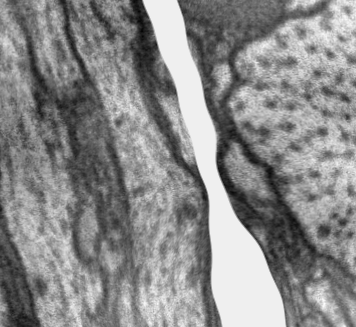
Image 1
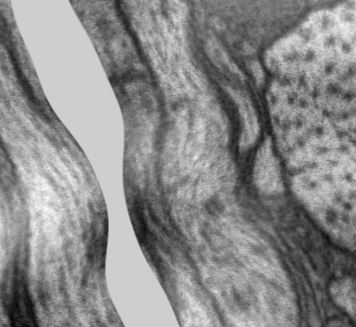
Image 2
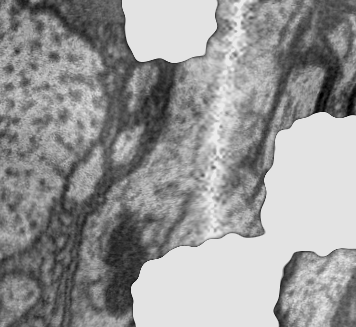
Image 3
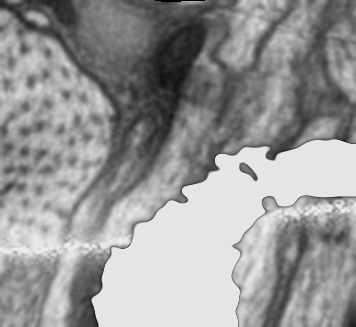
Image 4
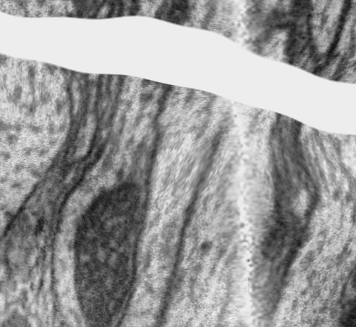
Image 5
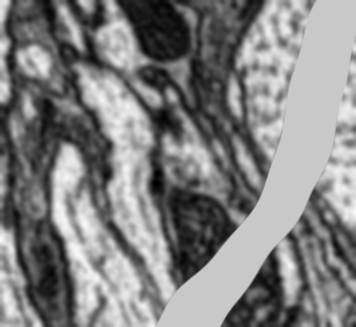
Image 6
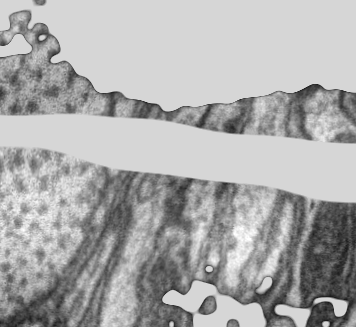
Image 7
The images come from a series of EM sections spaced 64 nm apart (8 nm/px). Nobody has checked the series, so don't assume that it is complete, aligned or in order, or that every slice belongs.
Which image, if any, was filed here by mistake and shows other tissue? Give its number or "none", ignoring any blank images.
none

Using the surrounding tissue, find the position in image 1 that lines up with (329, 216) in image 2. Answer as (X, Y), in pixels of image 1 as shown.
(321, 230)

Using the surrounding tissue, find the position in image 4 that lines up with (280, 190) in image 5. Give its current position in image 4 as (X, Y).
(277, 240)

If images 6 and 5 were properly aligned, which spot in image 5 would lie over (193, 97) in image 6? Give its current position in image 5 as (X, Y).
(115, 86)

